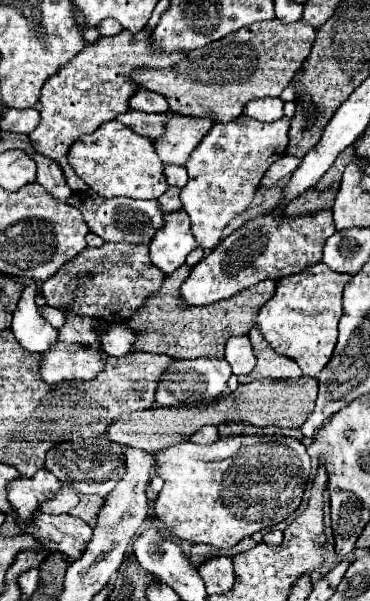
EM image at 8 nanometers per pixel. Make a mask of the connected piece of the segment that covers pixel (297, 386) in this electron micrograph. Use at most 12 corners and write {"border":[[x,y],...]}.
{"border":[[315,379],[239,385],[223,401],[125,413],[107,439],[141,451],[227,421],[297,429]]}

